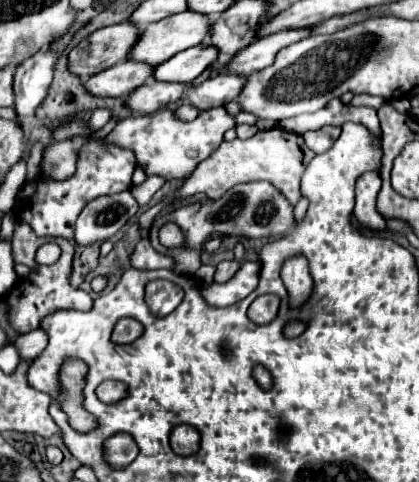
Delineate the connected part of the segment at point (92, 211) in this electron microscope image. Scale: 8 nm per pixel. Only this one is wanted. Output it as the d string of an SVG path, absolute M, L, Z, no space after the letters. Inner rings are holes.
M128 190L92 200L76 220L74 242L80 246L92 246L94 242L112 238L138 212L138 208L138 202Z

